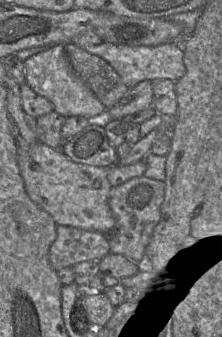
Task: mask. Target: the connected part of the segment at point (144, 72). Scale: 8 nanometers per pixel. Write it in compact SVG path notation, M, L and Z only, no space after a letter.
M102 42L99 45L87 46L85 49L87 52L104 59L111 65L128 88L132 88L142 81L152 82L158 79L169 79L175 82L184 76L186 72L181 42L157 46L130 46Z

